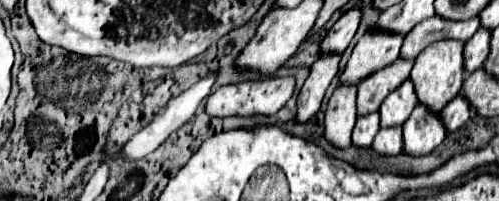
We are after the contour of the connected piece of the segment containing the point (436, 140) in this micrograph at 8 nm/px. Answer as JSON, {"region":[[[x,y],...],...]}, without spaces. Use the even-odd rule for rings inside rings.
{"region":[[[418,105],[402,125],[402,151],[410,157],[422,157],[432,153],[444,137],[446,133],[440,117]]]}

